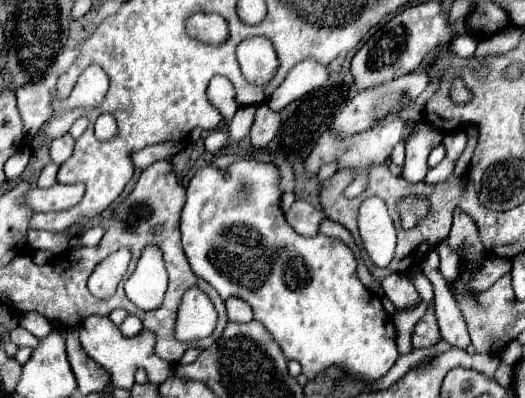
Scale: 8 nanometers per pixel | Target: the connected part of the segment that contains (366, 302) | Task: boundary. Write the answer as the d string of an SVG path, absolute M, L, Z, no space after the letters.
M239 159L233 165L229 165L227 169L199 169L199 173L193 175L193 179L187 185L187 201L183 205L181 211L181 235L183 235L183 249L185 255L189 259L191 269L205 279L207 283L211 283L217 293L227 299L227 297L241 297L245 299L251 307L253 307L253 315L257 321L261 321L267 331L273 335L273 339L279 343L279 347L283 349L283 355L287 359L295 359L301 363L301 369L305 373L305 377L315 377L317 373L321 373L321 369L325 369L325 365L341 365L345 369L349 369L351 373L357 373L357 377L383 377L393 363L399 357L397 345L395 345L395 325L393 321L389 321L389 315L385 313L379 297L375 293L369 293L367 287L363 287L363 283L357 277L357 261L351 253L351 249L341 243L339 239L333 237L325 237L325 235L317 235L317 237L303 237L299 235L293 227L289 227L289 223L283 217L281 211L281 171L273 165L273 163L263 163L263 161L255 161L255 159Z

